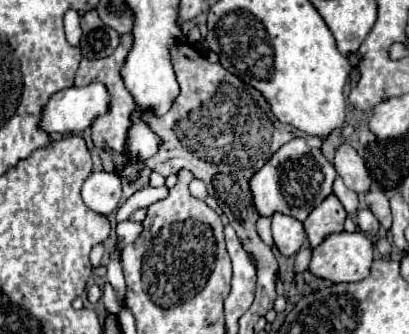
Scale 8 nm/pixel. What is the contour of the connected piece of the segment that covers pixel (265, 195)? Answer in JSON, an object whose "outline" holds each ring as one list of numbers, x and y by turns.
{"outline":[[292,138,252,176,250,190,260,216,272,216,280,212,304,222,306,216,318,204,322,204,326,196,332,194,334,178,336,170,320,150,310,148,304,138]]}

